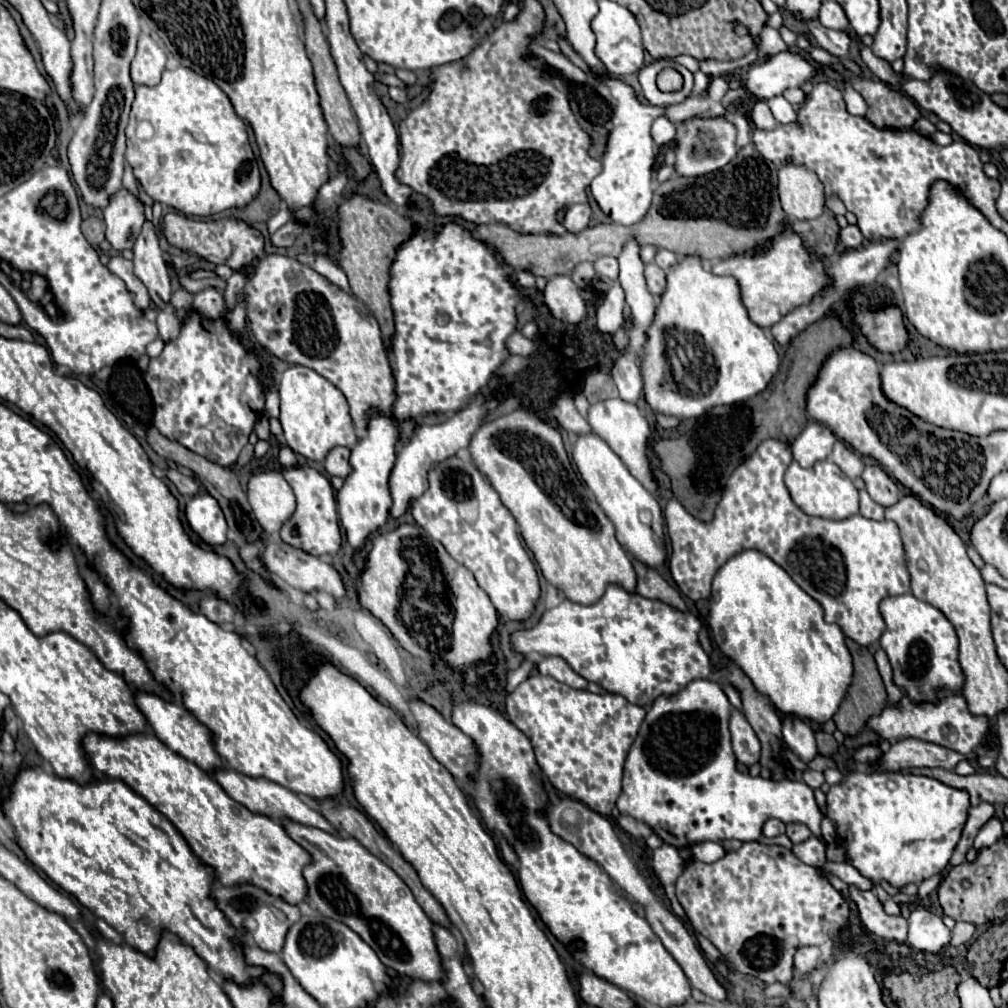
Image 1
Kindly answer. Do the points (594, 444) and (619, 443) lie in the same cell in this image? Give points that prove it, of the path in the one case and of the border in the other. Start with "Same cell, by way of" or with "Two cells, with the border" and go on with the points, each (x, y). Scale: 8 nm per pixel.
Two cells, with the border (591, 430), (594, 430), (596, 435), (601, 435), (602, 439), (610, 446), (610, 449), (626, 464), (630, 473), (652, 495), (658, 497)

